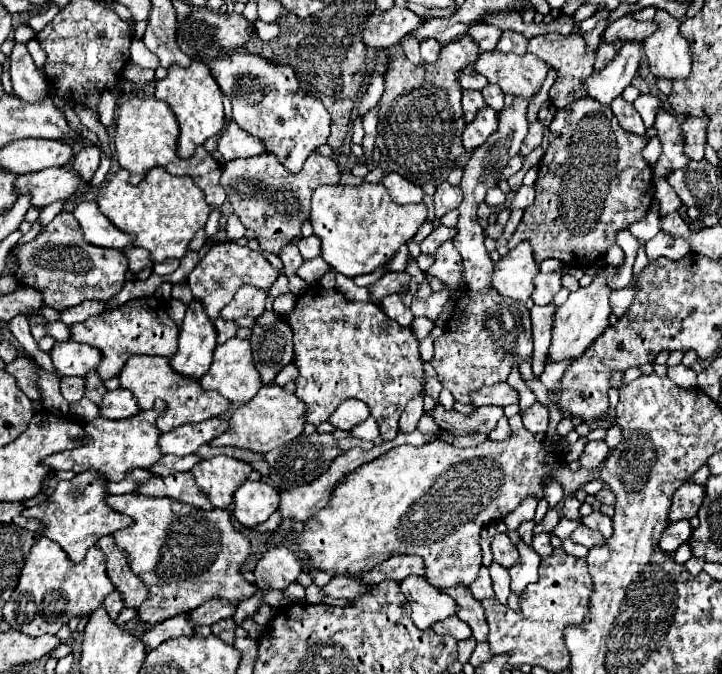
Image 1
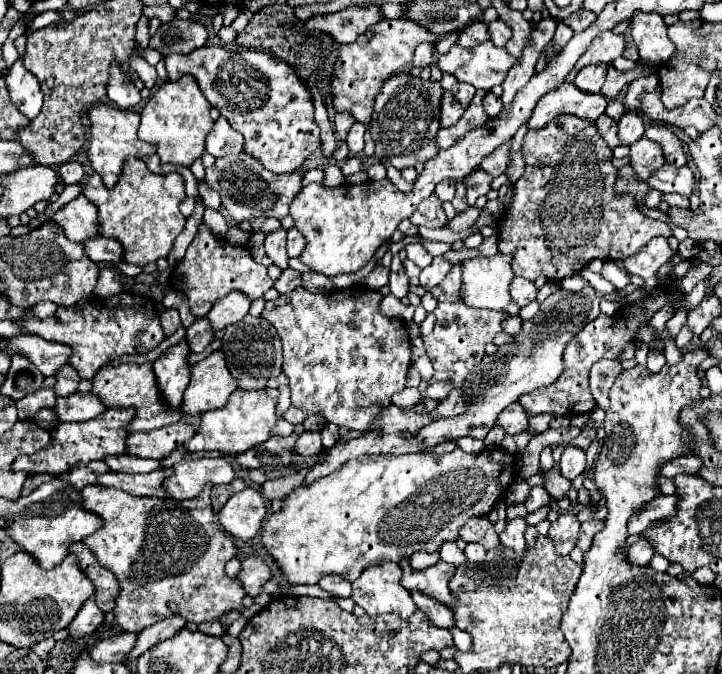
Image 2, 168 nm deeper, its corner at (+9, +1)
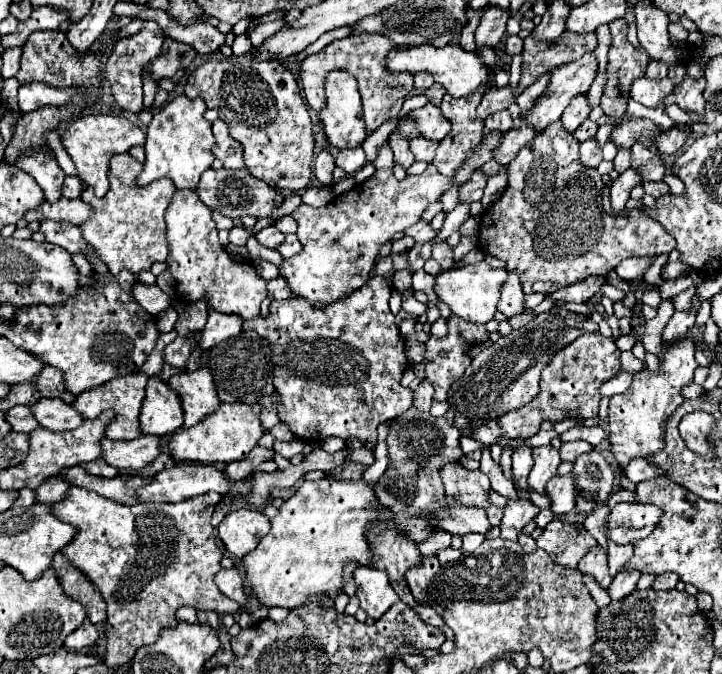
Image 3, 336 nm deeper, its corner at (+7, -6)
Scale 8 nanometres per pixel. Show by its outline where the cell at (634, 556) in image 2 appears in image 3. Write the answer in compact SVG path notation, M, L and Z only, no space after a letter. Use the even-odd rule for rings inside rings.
M630 569L630 571L620 571L612 583L610 583L610 589L608 589L608 595L612 599L620 599L620 597L626 597L628 593L632 593L636 589L636 583L640 579L640 571L638 569Z

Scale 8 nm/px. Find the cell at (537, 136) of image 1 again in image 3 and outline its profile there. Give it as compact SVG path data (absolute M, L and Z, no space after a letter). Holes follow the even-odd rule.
M480 169L472 175L472 181L460 185L460 201L480 201L482 199L482 193L486 189L486 183L488 183L488 175L482 173Z

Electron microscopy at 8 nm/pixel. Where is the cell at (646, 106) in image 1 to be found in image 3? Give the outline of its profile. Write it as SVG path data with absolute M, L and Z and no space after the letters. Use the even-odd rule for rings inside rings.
M618 149L618 155L616 155L616 159L614 159L614 169L618 171L618 173L622 173L624 169L628 169L630 167L630 149Z

